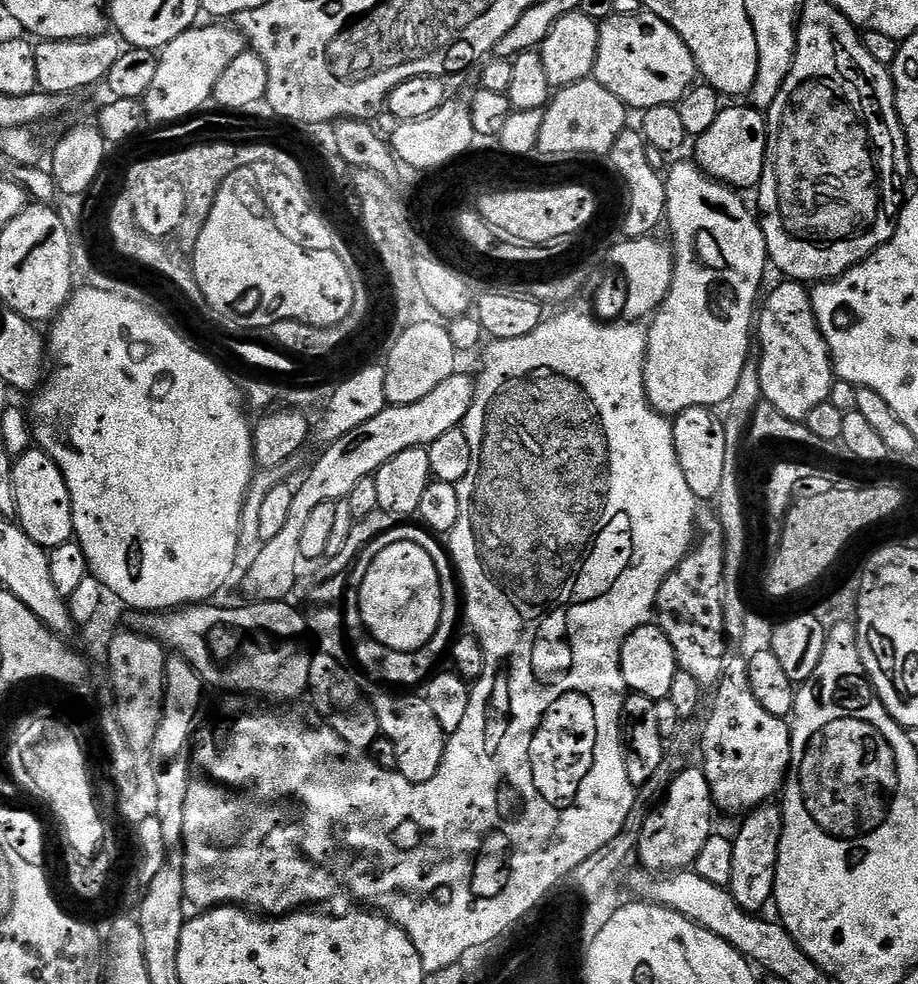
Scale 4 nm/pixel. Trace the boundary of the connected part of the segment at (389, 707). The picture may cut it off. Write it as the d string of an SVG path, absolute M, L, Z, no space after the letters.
M372 696L370 703L380 723L380 735L392 743L392 752L396 755L395 771L415 784L425 784L438 774L438 766L442 766L442 754L446 737L442 726L438 726L438 718L434 718L434 710L430 710L430 702L420 696Z

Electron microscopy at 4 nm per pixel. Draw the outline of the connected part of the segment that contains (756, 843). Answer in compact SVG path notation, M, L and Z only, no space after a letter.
M769 802L752 809L743 817L744 820L731 837L734 846L734 863L731 868L734 875L730 877L727 889L731 892L734 902L742 906L744 912L763 913L764 907L773 903L776 894L776 867L780 853L780 839L784 833L784 814L781 805Z

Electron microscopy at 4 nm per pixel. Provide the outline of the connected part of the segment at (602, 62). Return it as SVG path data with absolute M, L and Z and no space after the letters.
M651 14L615 15L600 24L594 78L629 109L676 104L693 87L697 76L686 42L662 18Z

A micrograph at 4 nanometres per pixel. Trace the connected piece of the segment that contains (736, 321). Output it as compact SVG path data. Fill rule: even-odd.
M692 162L676 164L672 169L670 168L666 172L666 198L668 199L666 224L667 227L672 227L672 240L670 239L671 247L674 249L672 289L666 294L666 298L656 309L650 323L647 325L648 354L644 363L644 389L655 412L660 412L663 416L669 418L675 418L678 413L691 408L715 409L716 404L720 404L720 406L727 405L728 399L734 394L734 386L738 386L738 378L742 378L742 366L748 357L748 350L754 344L754 317L757 315L758 301L762 296L760 287L764 284L764 271L769 271L770 261L764 229L760 226L757 213L753 209L753 213L748 209L747 202L740 197L743 195L737 189L730 188L727 184L721 184L720 181L712 179L711 176L701 172Z

